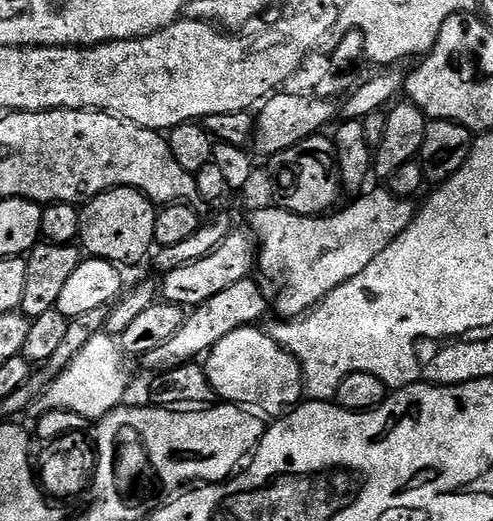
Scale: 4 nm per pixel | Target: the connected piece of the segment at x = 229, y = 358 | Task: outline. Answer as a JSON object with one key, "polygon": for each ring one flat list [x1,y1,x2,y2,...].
{"polygon":[[256,325,244,326,223,336,206,355,203,365,211,386,222,401,278,418,299,406,304,399,302,368,270,333,259,329]]}

